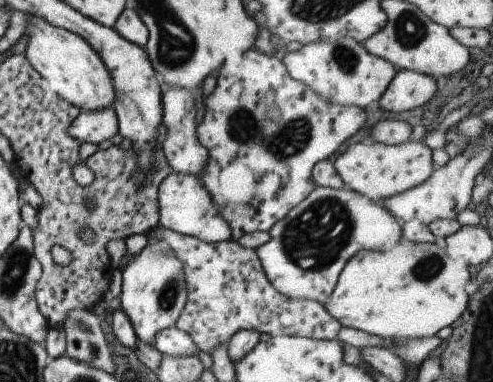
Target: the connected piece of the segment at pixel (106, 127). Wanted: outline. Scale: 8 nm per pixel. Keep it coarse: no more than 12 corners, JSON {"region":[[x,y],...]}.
{"region":[[113,108],[80,110],[68,134],[98,144],[118,133]]}

